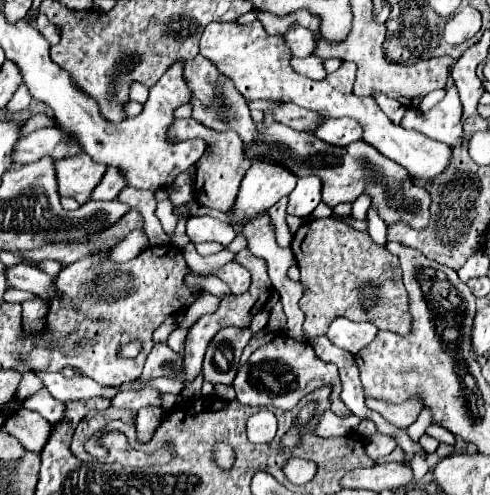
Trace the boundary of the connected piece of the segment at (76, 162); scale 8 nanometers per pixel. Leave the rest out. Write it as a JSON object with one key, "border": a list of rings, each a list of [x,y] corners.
{"border":[[[87,153],[55,161],[59,197],[73,197],[81,205],[89,201],[91,191],[101,181],[105,165],[93,163]]]}

